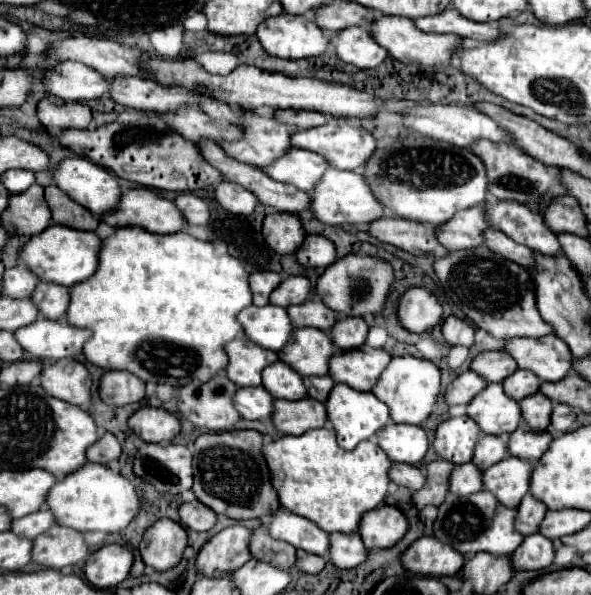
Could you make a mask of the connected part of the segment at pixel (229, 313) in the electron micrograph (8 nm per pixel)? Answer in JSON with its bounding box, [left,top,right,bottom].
[67,226,253,386]

